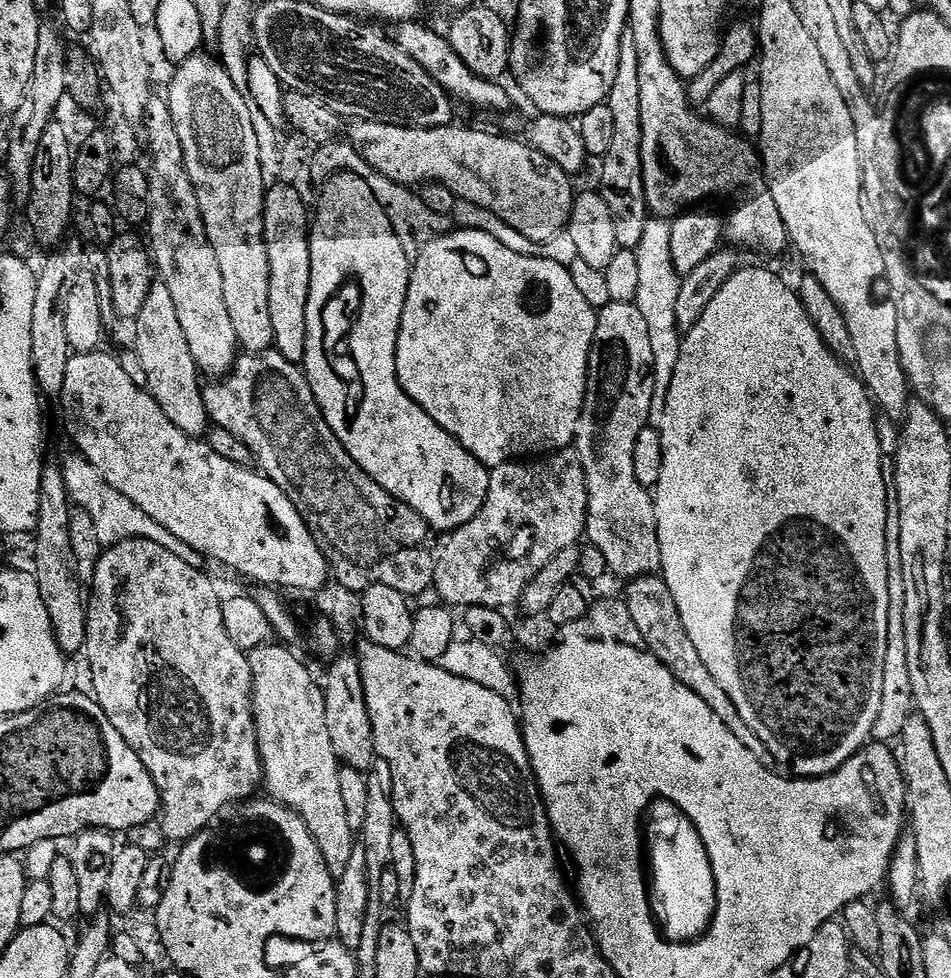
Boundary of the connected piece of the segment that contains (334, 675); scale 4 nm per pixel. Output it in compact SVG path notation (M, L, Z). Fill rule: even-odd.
M337 655L328 668L328 677L323 677L324 701L326 702L326 726L330 729L330 742L334 742L334 754L345 768L367 773L376 763L374 732L370 722L370 710L366 706L363 674L360 661L355 655Z

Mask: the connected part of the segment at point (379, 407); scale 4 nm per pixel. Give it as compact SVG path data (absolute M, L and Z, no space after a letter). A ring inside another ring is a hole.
M336 175L328 180L320 196L320 209L315 210L310 224L310 292L306 306L306 348L302 363L304 375L314 390L314 398L338 442L354 458L357 469L372 484L382 486L395 500L401 500L420 515L429 529L436 528L443 534L451 534L470 522L482 510L486 494L490 490L490 472L474 454L467 452L422 406L418 406L402 390L396 377L396 343L402 322L404 299L412 277L412 264L402 250L394 226L386 210L379 204L374 190L362 178L352 175ZM355 281L362 298L361 310L346 341L346 349L352 360L344 364L344 376L336 373L326 352L322 332L322 314L326 304L344 284Z

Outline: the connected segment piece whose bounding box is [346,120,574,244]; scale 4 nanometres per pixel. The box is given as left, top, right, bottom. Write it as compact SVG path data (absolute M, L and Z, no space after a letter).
M358 120L351 125L347 139L352 148L374 168L394 183L407 186L420 186L425 182L445 184L453 191L457 200L474 202L498 214L502 222L514 226L518 234L526 234L530 242L544 244L553 240L569 227L574 191L573 181L550 158L546 158L523 139L511 140L508 136L495 136L492 132L475 132L472 128L403 128L382 122Z

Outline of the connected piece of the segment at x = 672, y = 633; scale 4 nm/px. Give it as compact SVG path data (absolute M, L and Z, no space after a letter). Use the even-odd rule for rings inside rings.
M663 575L640 576L637 580L631 581L627 588L626 603L644 639L644 648L659 658L664 663L664 668L670 670L670 674L674 674L678 682L682 682L682 686L694 690L694 694L698 694L698 698L702 698L702 702L710 706L710 710L722 720L722 725L750 750L750 754L754 754L754 758L758 758L762 766L771 769L774 761L770 750L766 750L762 738L758 738L758 734L754 734L754 730L746 726L742 714L738 714L738 706L730 702L730 694L726 694L726 690L718 686L714 674L706 670L706 662L702 662L694 642L690 642L690 634L686 634L686 626L682 626L678 606L674 606L674 594L670 594L670 586L666 586Z

